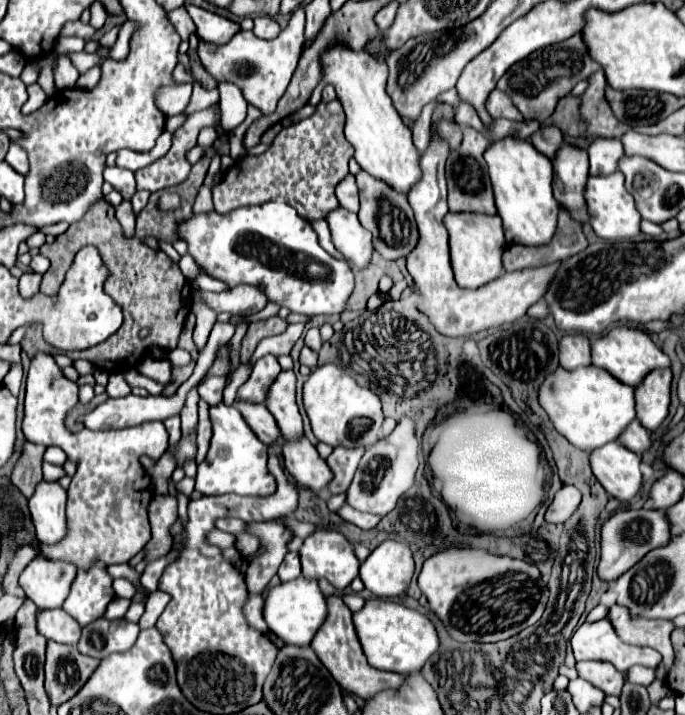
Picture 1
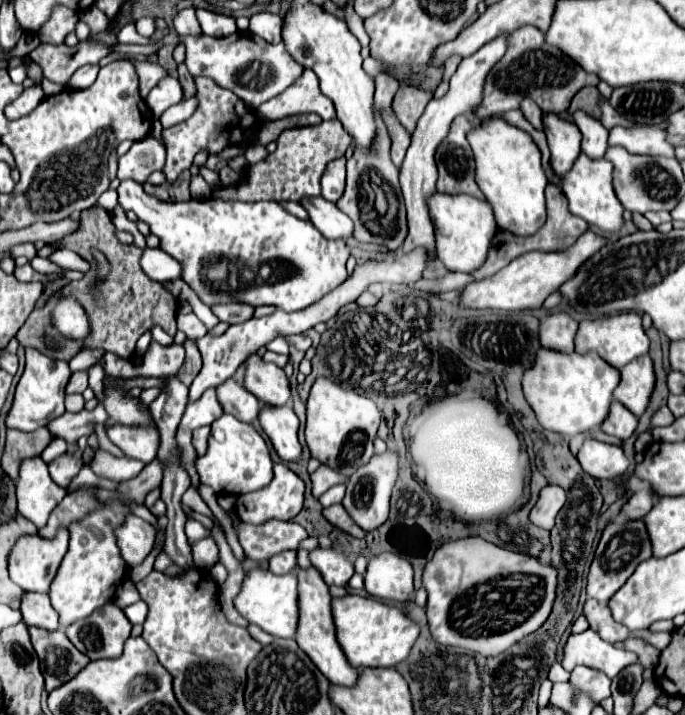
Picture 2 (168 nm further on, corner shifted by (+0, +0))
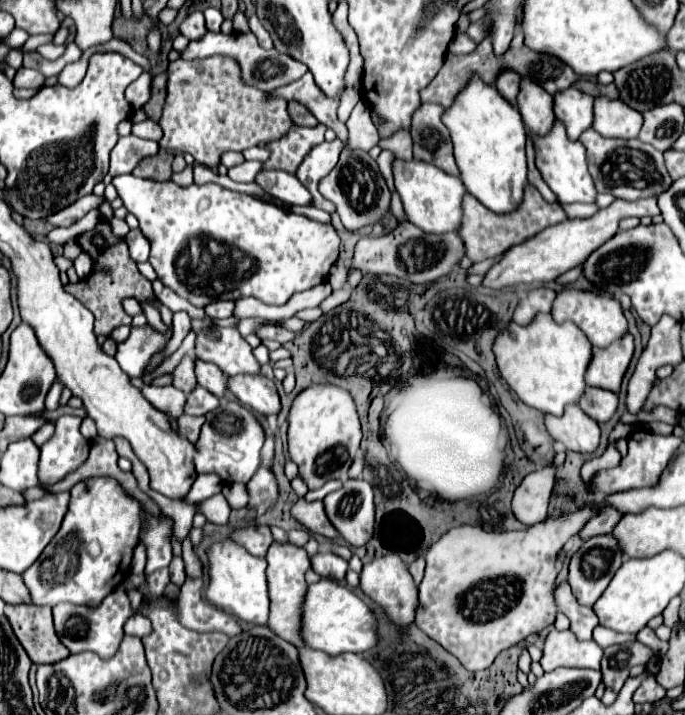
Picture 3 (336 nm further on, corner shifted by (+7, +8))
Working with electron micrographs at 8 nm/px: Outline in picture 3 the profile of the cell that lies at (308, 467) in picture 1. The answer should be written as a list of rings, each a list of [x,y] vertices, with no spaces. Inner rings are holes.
[[[237,375],[229,377],[229,391],[255,413],[269,417],[279,415],[281,401],[275,383],[263,375]]]

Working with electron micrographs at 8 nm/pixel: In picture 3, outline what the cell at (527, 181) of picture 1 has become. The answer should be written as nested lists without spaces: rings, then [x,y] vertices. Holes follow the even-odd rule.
[[[473,79],[473,83],[459,93],[457,103],[445,111],[443,123],[447,123],[451,131],[455,159],[467,191],[495,213],[515,211],[523,203],[523,193],[529,185],[525,127],[519,111],[513,109],[495,87]]]

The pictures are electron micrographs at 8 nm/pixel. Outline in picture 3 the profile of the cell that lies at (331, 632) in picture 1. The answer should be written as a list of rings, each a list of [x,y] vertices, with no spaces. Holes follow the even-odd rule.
[[[273,543],[269,547],[267,555],[269,571],[269,599],[271,599],[271,613],[269,613],[269,627],[285,641],[293,643],[295,647],[307,647],[303,641],[303,603],[305,603],[305,593],[307,593],[307,581],[305,573],[311,569],[309,555],[303,547],[295,547],[291,543]]]

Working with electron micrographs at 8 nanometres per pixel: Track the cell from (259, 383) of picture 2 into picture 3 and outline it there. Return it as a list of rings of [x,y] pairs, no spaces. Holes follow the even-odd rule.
[[[209,319],[193,321],[197,333],[195,353],[203,361],[211,361],[225,375],[261,375],[261,363],[253,357],[251,345],[235,327],[217,327]]]

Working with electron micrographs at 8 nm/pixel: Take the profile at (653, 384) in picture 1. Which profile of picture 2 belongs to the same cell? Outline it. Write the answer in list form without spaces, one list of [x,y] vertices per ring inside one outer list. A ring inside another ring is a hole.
[[[648,355],[634,359],[628,367],[620,367],[620,383],[616,387],[614,399],[620,401],[634,415],[642,415],[650,393],[654,389],[654,369]]]

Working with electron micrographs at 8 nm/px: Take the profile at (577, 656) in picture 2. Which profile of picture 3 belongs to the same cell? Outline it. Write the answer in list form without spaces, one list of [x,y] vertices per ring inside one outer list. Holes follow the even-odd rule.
[[[553,629],[543,647],[541,665],[545,671],[553,671],[557,667],[589,667],[599,669],[603,659],[603,649],[591,641],[579,641],[573,631],[557,631]]]

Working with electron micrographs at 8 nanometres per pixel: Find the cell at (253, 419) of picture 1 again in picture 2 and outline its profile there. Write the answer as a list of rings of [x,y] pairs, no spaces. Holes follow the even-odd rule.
[[[228,379],[222,385],[218,385],[216,395],[224,413],[230,413],[244,423],[252,423],[254,419],[258,419],[260,401],[234,379]]]

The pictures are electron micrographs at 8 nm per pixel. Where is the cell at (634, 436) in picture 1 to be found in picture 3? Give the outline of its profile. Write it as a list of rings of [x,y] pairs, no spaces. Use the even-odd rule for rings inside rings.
[[[587,387],[585,395],[579,399],[579,405],[591,419],[595,419],[597,423],[605,423],[615,415],[617,405],[619,405],[619,397],[611,391],[605,391],[605,389]]]

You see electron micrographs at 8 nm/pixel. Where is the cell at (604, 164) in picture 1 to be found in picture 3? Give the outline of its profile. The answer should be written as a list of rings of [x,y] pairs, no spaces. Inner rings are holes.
[[[573,87],[555,97],[555,109],[557,119],[567,127],[567,135],[573,141],[579,141],[581,133],[593,125],[593,97]]]

